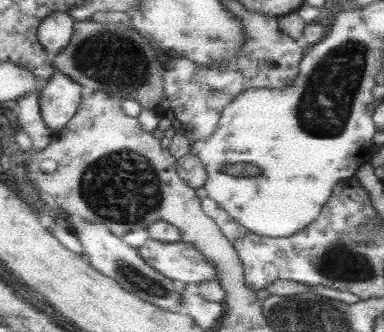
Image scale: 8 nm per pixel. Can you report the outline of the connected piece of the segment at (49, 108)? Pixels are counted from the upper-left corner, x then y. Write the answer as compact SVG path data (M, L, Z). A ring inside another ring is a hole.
M63 73L50 75L39 89L40 117L51 132L62 129L76 111L85 92L81 85Z

